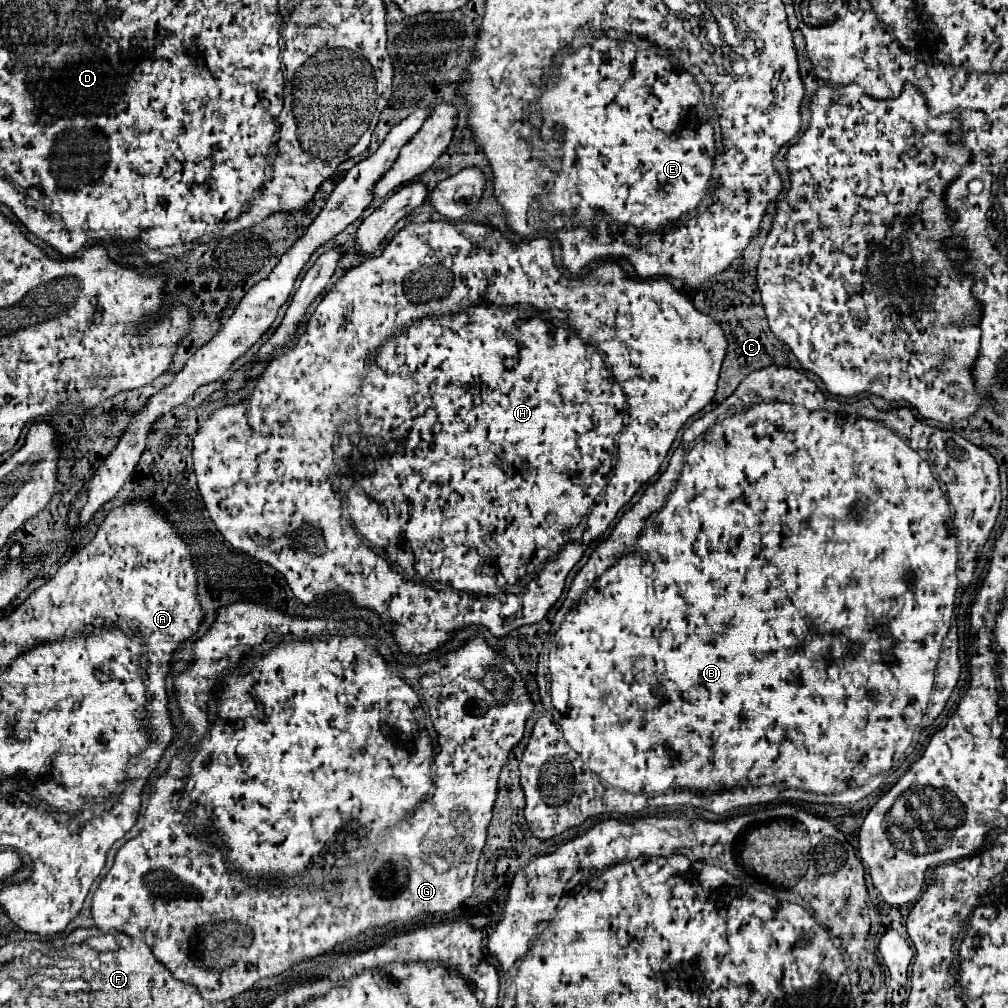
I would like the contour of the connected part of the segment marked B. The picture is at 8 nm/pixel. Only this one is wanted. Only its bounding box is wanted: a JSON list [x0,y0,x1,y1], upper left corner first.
[520,366,1002,840]

